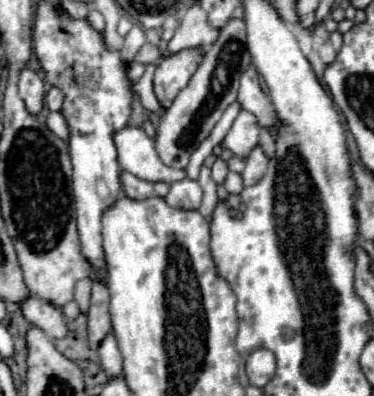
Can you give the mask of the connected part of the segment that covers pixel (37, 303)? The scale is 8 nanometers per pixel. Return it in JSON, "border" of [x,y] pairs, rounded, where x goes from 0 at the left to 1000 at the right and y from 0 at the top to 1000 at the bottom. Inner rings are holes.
{"border":[[[75,750],[59,765],[59,790],[64,801],[107,826],[134,856],[171,856],[182,846],[182,816],[171,806],[171,790],[134,770],[128,760],[112,760],[107,750]]]}

